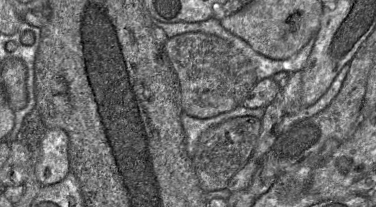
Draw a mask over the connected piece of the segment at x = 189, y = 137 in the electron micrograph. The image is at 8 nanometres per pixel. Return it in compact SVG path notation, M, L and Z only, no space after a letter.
M241 104L228 112L224 112L214 117L205 119L195 118L187 115L185 112L182 112L180 119L185 134L187 154L191 159L193 158L201 135L209 128L234 117L254 116L261 120L264 112L265 108L263 107L250 109L242 106Z

